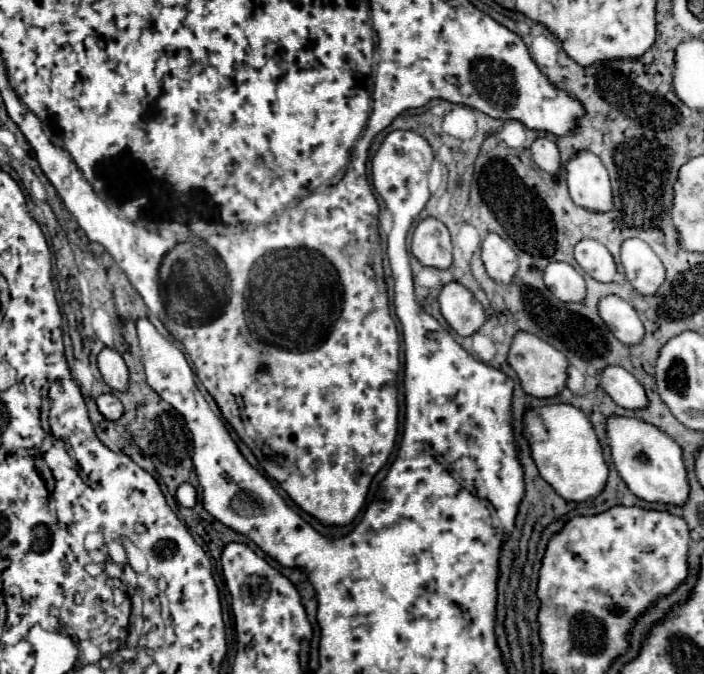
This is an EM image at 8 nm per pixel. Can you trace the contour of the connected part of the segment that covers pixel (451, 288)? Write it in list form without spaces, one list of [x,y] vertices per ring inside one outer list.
[[[455,280],[447,282],[441,288],[437,300],[439,300],[443,318],[459,336],[471,336],[483,326],[485,322],[483,306],[475,300],[471,290],[465,288],[463,284]]]

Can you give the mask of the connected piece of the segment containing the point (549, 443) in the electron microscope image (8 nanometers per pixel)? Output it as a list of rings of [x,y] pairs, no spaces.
[[[571,404],[539,406],[535,412],[547,430],[547,440],[535,442],[529,434],[525,434],[525,438],[529,442],[531,458],[541,478],[565,500],[581,502],[597,496],[607,482],[607,464],[603,460],[603,452],[589,418]]]

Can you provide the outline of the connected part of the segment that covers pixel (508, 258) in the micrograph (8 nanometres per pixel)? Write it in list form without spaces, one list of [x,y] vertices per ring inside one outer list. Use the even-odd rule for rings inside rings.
[[[489,232],[481,244],[481,258],[487,274],[497,282],[511,282],[517,272],[517,256],[511,246],[495,232]]]

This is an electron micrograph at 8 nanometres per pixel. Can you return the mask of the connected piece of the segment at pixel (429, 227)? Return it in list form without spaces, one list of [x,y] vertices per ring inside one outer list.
[[[423,218],[411,240],[413,256],[433,268],[449,268],[451,266],[451,236],[447,226],[437,218]]]

